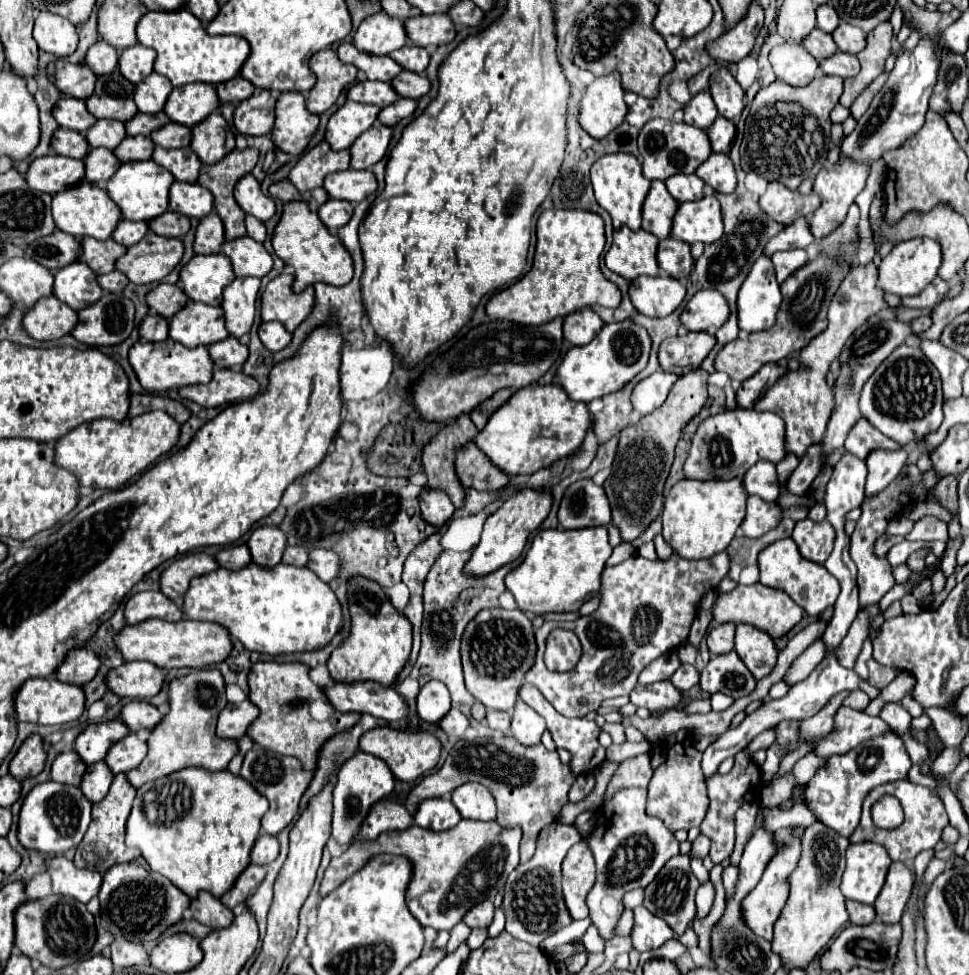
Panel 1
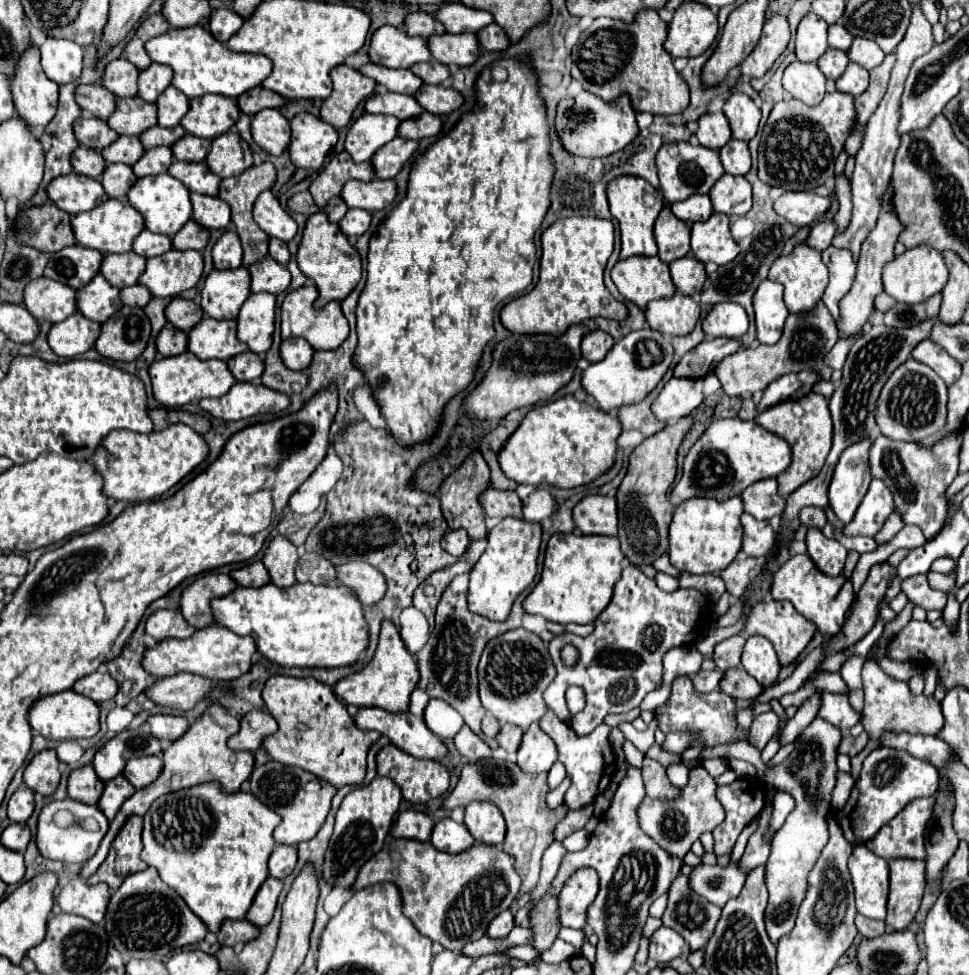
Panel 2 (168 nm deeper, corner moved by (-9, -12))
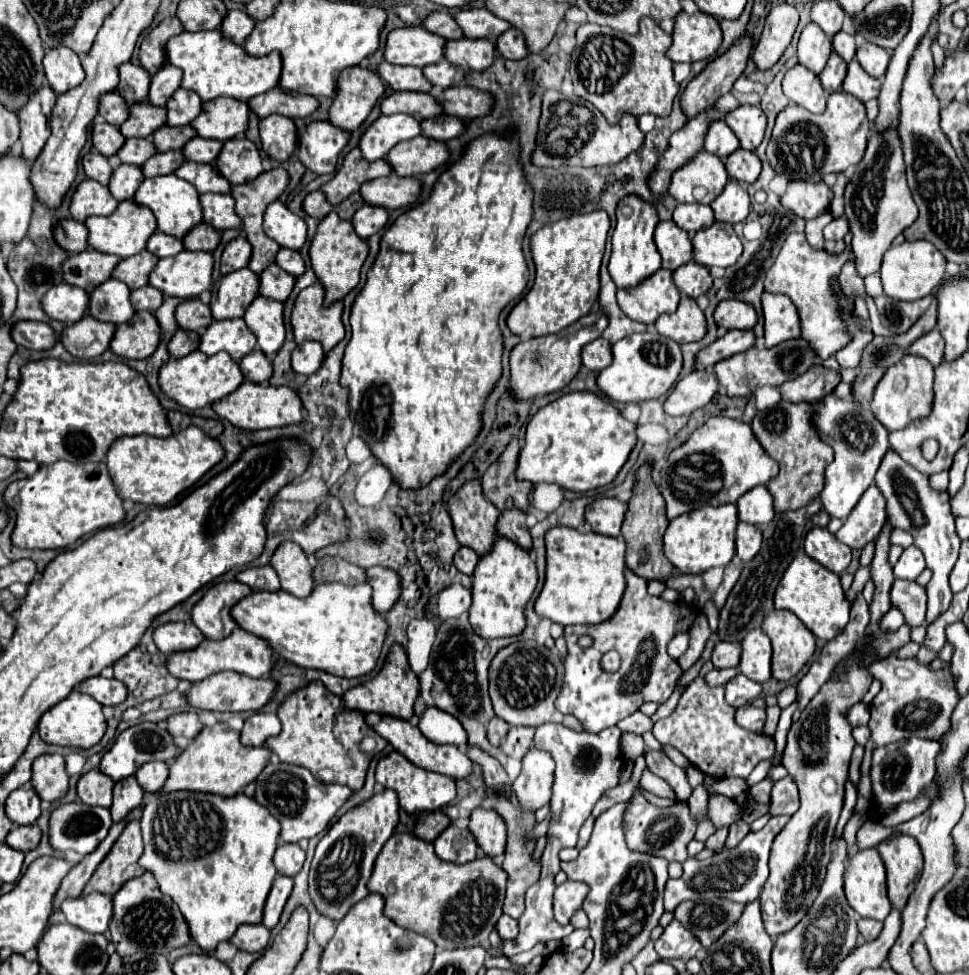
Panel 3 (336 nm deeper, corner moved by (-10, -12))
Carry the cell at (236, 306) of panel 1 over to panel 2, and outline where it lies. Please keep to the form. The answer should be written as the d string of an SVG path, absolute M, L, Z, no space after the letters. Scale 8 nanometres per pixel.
M251 293L243 303L237 317L237 335L249 349L257 355L273 343L275 331L275 295L269 293Z

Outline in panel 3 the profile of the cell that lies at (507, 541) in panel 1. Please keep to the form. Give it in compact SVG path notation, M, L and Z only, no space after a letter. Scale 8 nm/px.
M502 535L496 537L492 549L484 553L476 565L472 579L472 607L470 607L470 623L476 633L484 639L494 637L510 637L518 635L524 629L524 605L532 597L538 583L536 563L524 547L506 539Z

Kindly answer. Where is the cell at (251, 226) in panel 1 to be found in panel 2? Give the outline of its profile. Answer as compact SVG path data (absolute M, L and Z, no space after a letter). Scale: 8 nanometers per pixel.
M271 239L271 243L269 243L269 255L271 255L277 263L281 263L281 265L287 265L289 259L291 259L289 249L287 249L287 243L281 241L281 239Z

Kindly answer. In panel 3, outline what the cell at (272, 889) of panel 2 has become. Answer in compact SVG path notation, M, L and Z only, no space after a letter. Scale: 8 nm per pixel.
M276 875L274 879L274 885L270 889L270 895L266 899L266 905L264 905L264 917L262 917L262 925L266 925L268 929L272 929L278 919L280 919L280 913L282 913L282 907L292 891L292 877L284 877L284 875Z

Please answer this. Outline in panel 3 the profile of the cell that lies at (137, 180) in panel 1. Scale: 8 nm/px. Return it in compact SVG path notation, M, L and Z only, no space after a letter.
M174 173L164 175L164 177L152 177L152 179L144 179L144 183L140 185L140 189L134 195L134 201L148 207L158 221L158 231L168 233L168 235L176 235L176 237L184 237L194 225L198 225L202 221L202 213L200 213L200 201L198 201L198 191L194 189L194 185L190 185L188 181L176 177Z

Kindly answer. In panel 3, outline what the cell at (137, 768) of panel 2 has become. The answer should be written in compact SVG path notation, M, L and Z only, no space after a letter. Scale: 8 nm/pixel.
M148 761L136 771L136 779L146 793L156 793L168 777L168 765L164 761Z

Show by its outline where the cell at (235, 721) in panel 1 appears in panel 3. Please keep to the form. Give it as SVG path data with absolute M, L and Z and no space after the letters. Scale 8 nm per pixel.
M254 713L244 721L244 729L240 735L242 745L260 747L268 737L280 733L280 719L276 713Z

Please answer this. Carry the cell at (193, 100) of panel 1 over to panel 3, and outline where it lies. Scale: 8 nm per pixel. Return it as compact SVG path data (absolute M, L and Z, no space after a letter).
M212 99L202 103L200 115L190 123L200 137L228 141L238 137L248 127L248 105L238 99Z

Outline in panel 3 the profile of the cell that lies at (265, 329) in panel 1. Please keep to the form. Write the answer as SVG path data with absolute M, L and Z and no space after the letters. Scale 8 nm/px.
M308 341L298 345L292 351L292 369L296 373L302 373L302 375L316 373L318 367L320 367L320 343Z

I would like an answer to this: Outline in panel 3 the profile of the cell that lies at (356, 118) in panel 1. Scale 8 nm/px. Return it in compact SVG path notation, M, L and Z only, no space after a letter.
M410 115L378 117L360 137L360 151L366 161L376 161L386 157L386 153L400 141L414 139L420 135L420 121Z

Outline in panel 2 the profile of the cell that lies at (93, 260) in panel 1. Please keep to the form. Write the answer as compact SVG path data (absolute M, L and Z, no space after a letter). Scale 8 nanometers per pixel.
M135 251L129 253L109 253L103 259L103 267L101 267L101 275L115 287L123 289L129 285L135 285L139 281L139 277L145 271L145 263L147 259L143 255L137 255Z

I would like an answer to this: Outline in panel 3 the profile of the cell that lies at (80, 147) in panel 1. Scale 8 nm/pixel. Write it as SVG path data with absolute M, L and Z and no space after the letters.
M90 151L82 157L82 167L84 167L84 173L88 179L94 179L102 185L108 185L108 179L110 179L110 165L108 165L108 159L104 155L100 155L98 151Z

